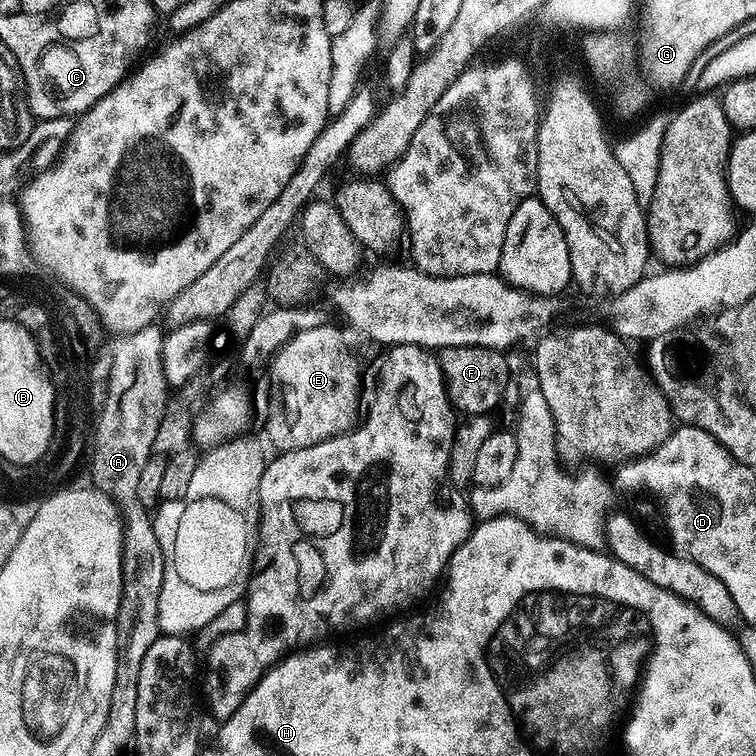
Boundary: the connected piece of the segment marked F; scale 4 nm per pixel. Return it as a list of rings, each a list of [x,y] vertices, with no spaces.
[[[476,345],[450,346],[439,349],[438,359],[444,375],[448,401],[457,413],[469,416],[488,416],[500,404],[508,388],[508,360],[503,351]]]

